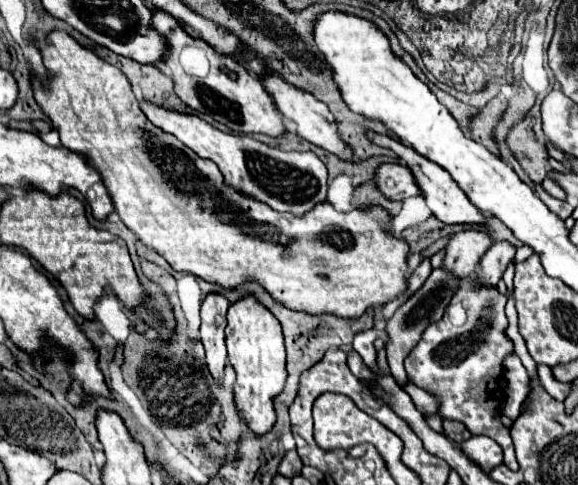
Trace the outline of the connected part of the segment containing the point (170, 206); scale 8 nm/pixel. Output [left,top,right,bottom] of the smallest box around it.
[33,30,411,318]

